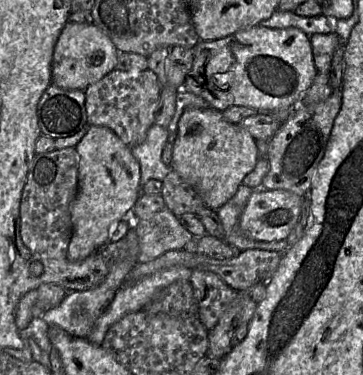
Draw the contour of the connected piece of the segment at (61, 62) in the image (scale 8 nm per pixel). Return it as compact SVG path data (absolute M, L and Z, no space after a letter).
M67 22L54 47L52 84L68 90L85 90L116 69L118 50L111 39L95 24Z

